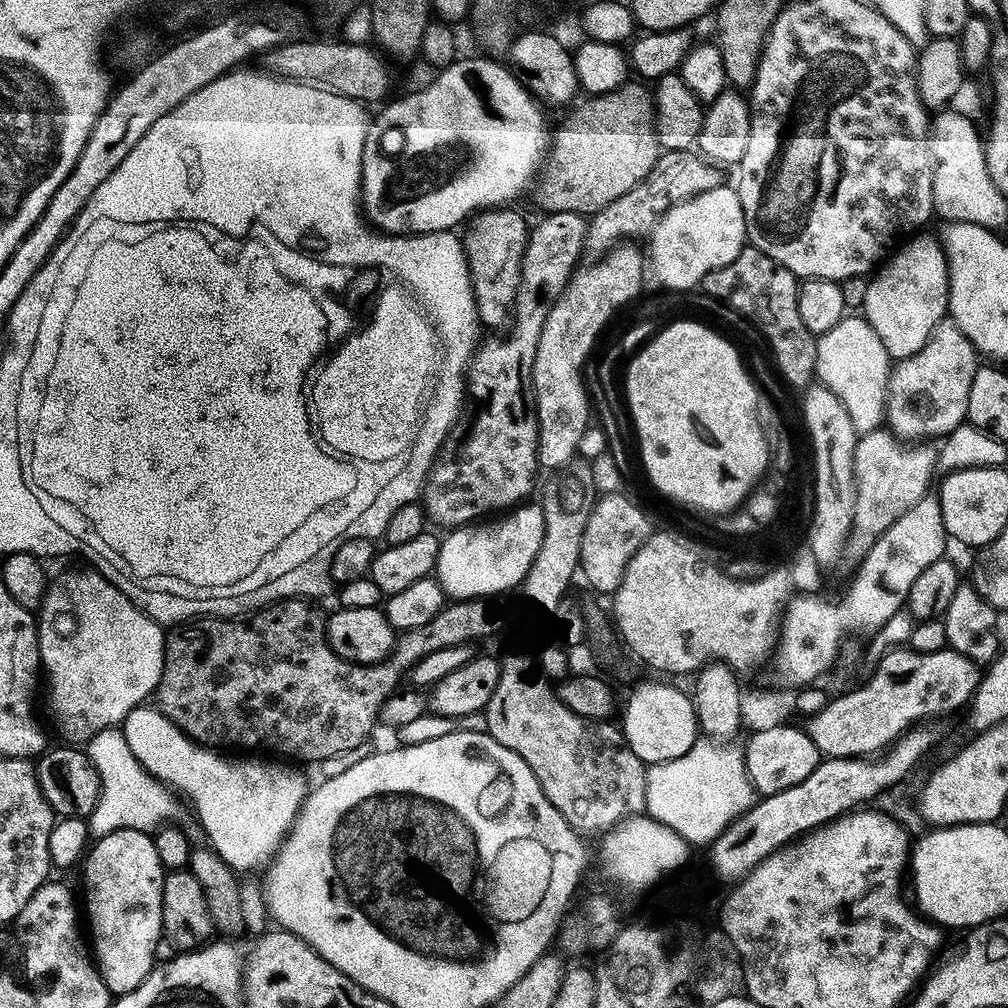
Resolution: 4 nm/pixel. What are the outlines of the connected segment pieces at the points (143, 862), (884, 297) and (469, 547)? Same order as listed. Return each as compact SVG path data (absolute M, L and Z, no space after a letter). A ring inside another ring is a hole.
M119 828L99 837L87 849L83 864L84 884L88 887L88 912L92 915L90 948L95 963L109 993L133 992L157 963L156 947L165 935L166 869L158 858L156 841L147 832Z
M924 234L913 235L907 243L897 247L868 280L862 307L864 319L876 331L893 361L904 360L922 350L934 326L938 326L948 312L948 260L935 235L920 235Z
M525 503L487 522L473 522L465 524L463 528L451 529L441 539L434 576L444 589L445 597L452 600L496 598L492 596L515 584L517 587L523 581L544 537L543 507L539 503L532 503Z

